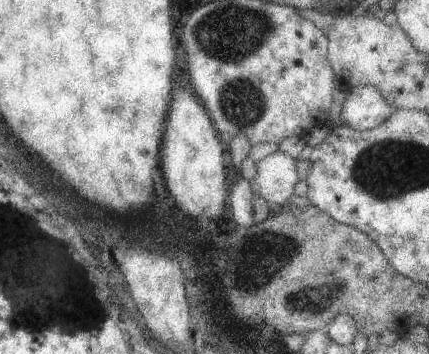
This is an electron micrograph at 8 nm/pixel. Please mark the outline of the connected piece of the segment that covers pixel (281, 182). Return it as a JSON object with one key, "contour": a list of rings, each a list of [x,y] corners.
{"contour":[[[279,151],[256,163],[258,174],[250,181],[254,191],[269,205],[282,207],[287,204],[299,182],[297,162],[292,156]]]}

